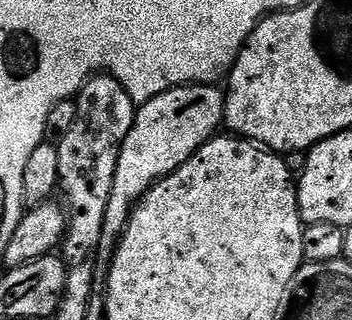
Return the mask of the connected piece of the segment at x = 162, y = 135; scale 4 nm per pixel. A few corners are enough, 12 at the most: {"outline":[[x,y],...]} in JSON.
{"outline":[[169,87],[138,104],[97,252],[114,259],[147,188],[224,126],[224,92]]}

